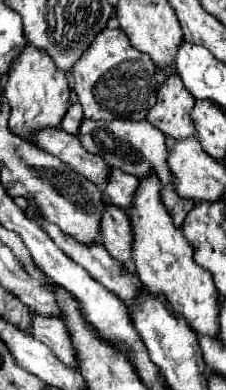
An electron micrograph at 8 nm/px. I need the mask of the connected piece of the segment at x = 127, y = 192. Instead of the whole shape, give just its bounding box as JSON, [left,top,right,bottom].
[105,170,139,210]

